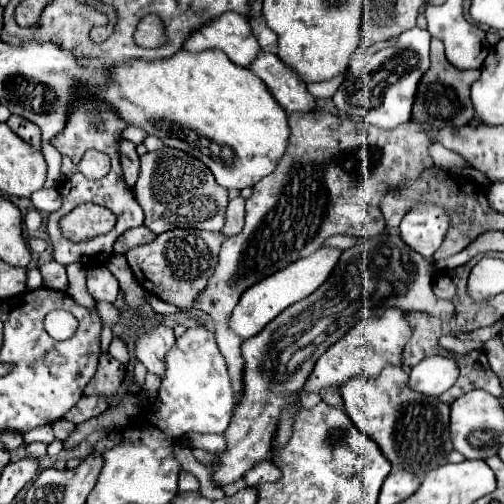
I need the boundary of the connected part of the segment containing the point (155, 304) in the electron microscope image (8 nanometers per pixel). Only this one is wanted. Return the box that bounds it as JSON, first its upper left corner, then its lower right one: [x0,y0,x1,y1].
[145,293,183,315]

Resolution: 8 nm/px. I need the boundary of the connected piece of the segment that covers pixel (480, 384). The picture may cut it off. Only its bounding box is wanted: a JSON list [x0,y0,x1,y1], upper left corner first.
[441,351,503,403]

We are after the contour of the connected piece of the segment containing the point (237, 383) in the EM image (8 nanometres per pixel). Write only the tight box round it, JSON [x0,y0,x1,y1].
[193,111,433,401]

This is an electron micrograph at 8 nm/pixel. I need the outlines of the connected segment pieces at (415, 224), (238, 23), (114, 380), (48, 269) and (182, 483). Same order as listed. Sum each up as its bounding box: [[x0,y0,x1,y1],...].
[[399,203,449,261],[185,11,261,67],[85,353,125,395],[41,261,67,291],[178,471,199,491]]

